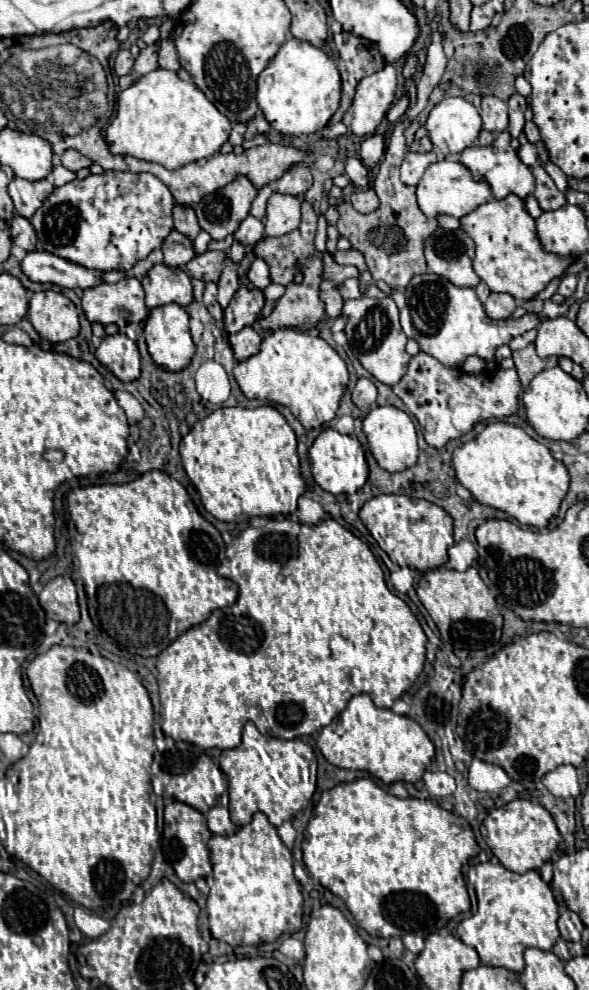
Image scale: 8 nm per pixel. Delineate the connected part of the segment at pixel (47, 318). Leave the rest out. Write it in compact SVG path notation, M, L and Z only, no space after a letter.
M57 291L33 293L27 317L35 331L51 343L69 341L79 333L79 317L75 305Z

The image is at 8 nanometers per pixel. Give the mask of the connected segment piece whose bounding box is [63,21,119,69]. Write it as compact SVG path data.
M105 21L95 29L73 29L71 33L67 31L63 33L63 43L73 43L91 53L105 69L109 67L109 55L119 49L117 27L111 21Z

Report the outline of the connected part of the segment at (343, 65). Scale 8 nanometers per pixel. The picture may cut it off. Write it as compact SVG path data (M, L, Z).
M342 31L335 34L335 43L339 49L339 63L337 65L339 65L341 83L343 83L343 97L341 97L341 107L331 117L329 125L339 123L343 119L345 111L351 107L357 83L363 77L385 67L385 59L381 57L377 45L371 41L365 41L365 38Z

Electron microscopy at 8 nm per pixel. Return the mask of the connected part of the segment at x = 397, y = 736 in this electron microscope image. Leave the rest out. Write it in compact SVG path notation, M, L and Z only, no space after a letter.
M355 695L339 717L321 729L317 747L331 765L353 771L369 771L385 785L397 781L417 783L435 757L435 745L417 721L389 709L375 707L369 695Z

